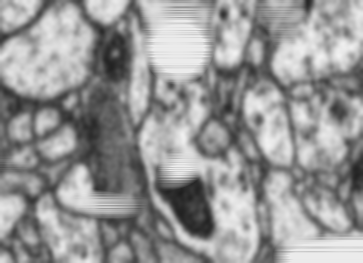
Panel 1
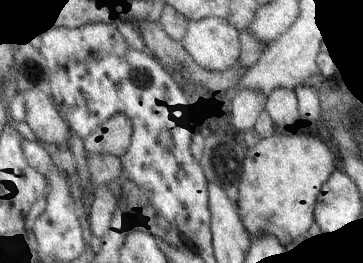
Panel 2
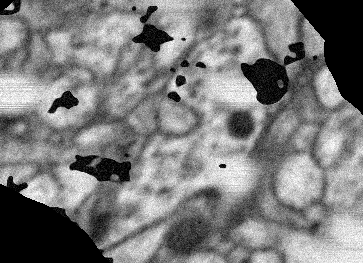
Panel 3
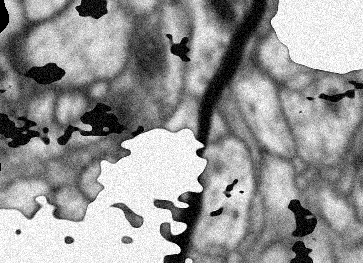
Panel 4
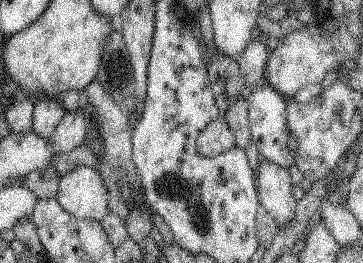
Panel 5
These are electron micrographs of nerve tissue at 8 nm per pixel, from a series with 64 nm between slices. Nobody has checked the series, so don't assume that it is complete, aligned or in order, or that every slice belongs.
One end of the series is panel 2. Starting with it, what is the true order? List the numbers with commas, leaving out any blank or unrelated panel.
2, 3, 5, 4, 1

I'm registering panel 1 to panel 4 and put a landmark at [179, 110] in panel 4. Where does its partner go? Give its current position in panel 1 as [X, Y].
[148, 118]

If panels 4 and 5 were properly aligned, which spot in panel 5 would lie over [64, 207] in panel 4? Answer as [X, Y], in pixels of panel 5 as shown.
[41, 218]

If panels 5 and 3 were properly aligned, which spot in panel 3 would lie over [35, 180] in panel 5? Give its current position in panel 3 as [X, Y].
[321, 230]

